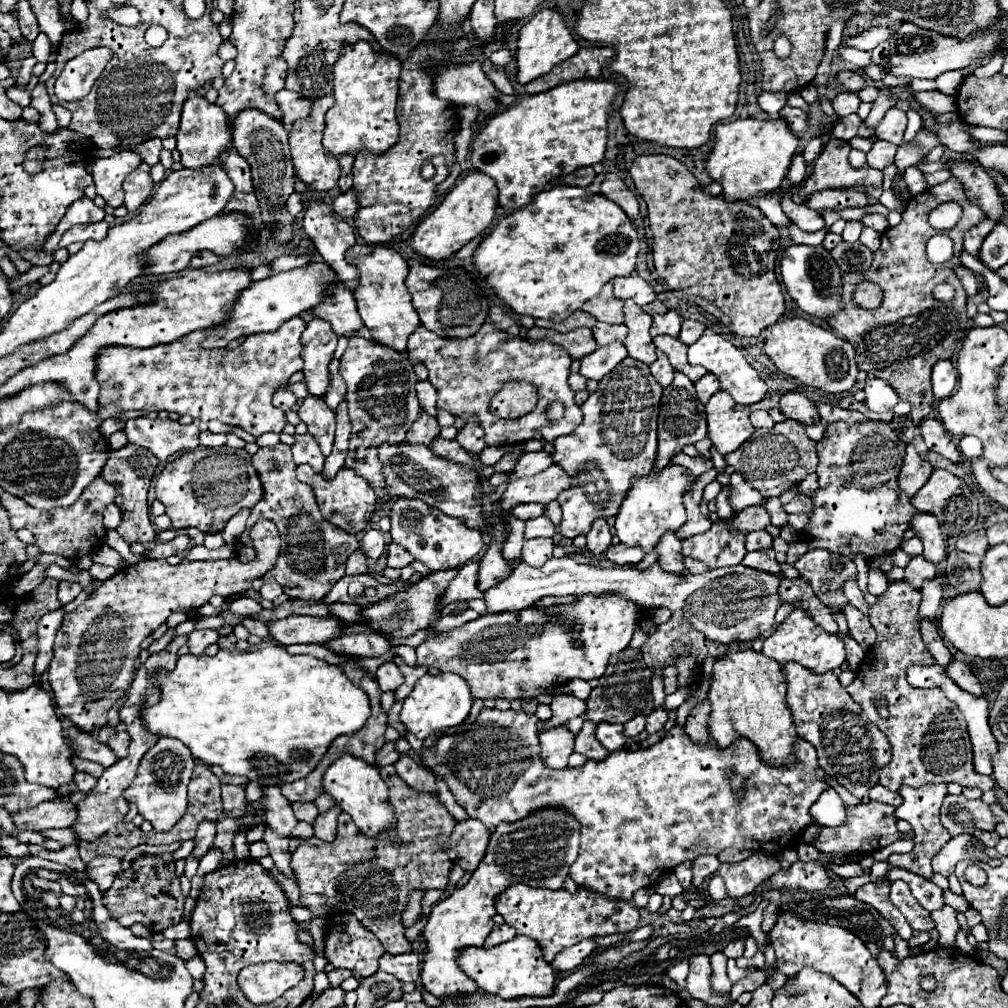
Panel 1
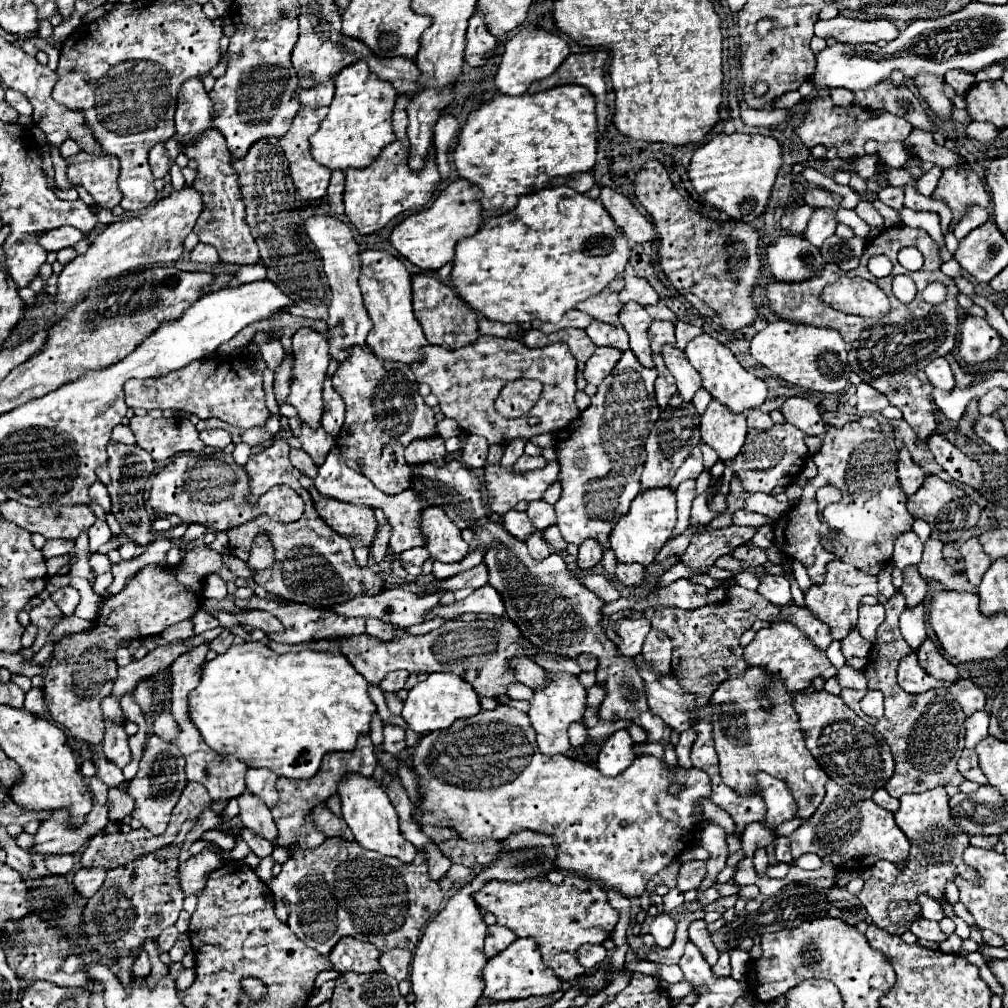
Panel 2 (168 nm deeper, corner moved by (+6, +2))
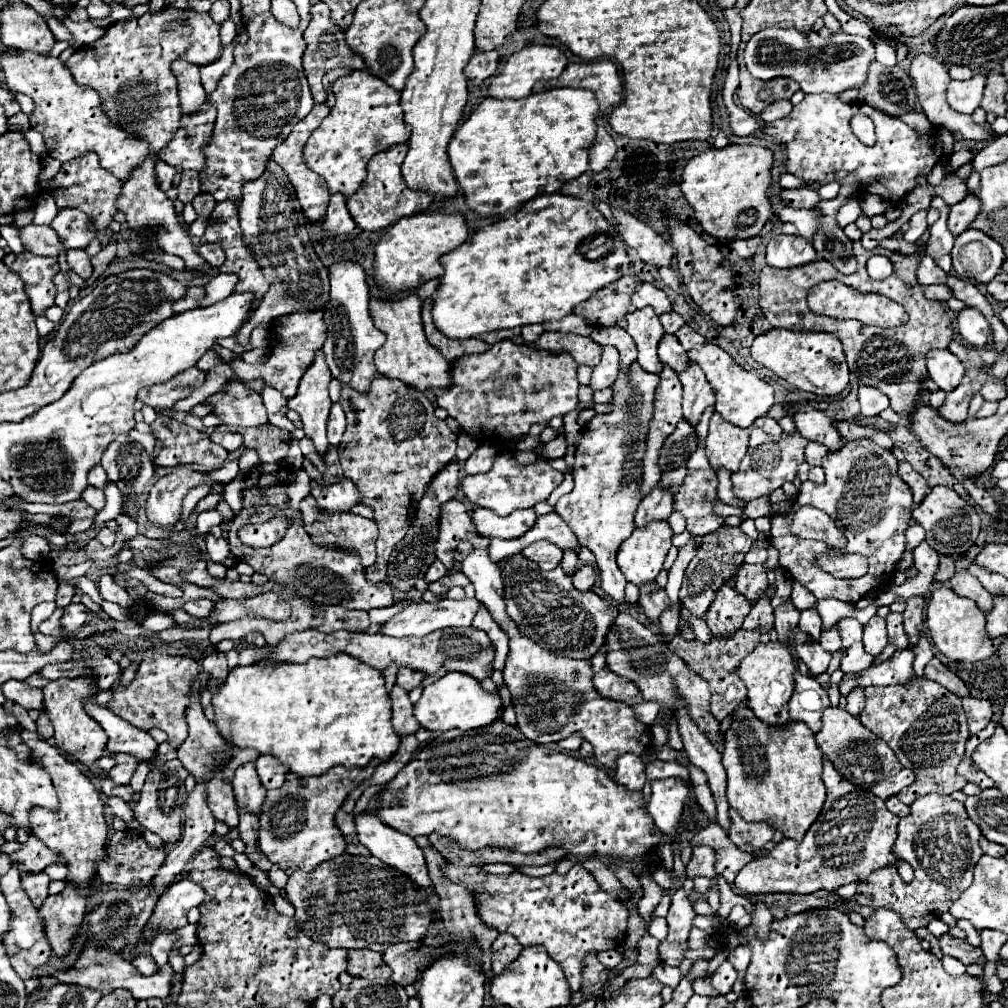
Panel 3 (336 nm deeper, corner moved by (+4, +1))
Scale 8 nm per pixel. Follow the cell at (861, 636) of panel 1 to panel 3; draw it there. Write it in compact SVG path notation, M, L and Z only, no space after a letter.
M856 642L856 644L852 644L852 646L846 650L846 654L842 656L840 668L842 668L844 672L856 674L856 672L868 670L868 668L872 666L872 662L874 662L874 656L872 656L872 654L866 654L862 642Z

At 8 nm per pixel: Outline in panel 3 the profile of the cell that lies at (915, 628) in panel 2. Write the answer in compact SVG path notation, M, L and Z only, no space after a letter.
M924 632L920 634L920 638L918 638L918 642L912 646L912 650L914 650L914 654L916 654L914 670L916 670L918 676L922 676L922 674L924 674L924 666L926 666L926 664L932 660L932 656L934 656L932 644L928 642L928 638L926 638Z

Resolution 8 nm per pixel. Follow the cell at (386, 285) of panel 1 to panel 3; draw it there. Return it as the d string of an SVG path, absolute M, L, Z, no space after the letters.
M408 294L398 300L378 300L370 298L370 318L380 332L386 334L386 344L376 350L374 362L380 374L386 378L400 378L422 392L430 388L446 388L450 384L450 366L444 356L426 340L422 330L422 300L416 294Z

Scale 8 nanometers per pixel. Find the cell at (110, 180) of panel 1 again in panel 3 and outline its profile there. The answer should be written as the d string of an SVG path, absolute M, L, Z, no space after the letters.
M86 152L70 162L64 162L60 172L54 176L54 186L56 188L62 188L64 194L62 196L56 196L56 204L58 208L80 208L82 212L86 212L94 226L98 230L104 230L108 228L108 224L114 220L114 214L118 212L116 208L116 200L120 198L122 194L122 182L108 170L104 170L100 164L98 164L98 158L96 154L92 152Z

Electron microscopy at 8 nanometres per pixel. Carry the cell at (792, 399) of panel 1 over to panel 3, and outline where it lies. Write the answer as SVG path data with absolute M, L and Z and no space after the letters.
M806 406L804 410L798 410L794 414L794 422L796 422L796 430L814 442L820 442L824 446L828 446L830 450L838 450L842 446L842 438L834 426L834 422L820 410Z

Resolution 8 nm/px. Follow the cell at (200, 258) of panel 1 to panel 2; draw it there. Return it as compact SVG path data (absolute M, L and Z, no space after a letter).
M198 243L192 249L192 261L198 261L198 263L216 263L218 261L218 251L212 245Z

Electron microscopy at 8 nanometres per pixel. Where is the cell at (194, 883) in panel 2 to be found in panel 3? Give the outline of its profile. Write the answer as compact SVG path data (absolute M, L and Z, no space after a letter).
M188 874L182 880L168 886L168 890L160 896L156 910L150 918L146 930L146 942L150 942L152 932L166 932L176 930L188 924L188 910L192 906L200 906L204 902L204 888L202 884L194 882Z

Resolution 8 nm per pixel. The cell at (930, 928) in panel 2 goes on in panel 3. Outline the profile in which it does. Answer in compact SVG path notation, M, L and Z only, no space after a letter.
M942 934L938 936L938 944L942 948L944 954L950 954L954 958L958 958L964 964L972 964L978 960L978 956L982 954L980 948L974 948L972 944L968 944L968 940L960 940L960 938L952 938L950 934Z

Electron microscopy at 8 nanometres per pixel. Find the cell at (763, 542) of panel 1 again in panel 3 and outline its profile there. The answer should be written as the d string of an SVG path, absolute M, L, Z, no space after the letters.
M740 564L736 572L736 592L746 596L750 602L758 600L766 590L766 570L762 564Z

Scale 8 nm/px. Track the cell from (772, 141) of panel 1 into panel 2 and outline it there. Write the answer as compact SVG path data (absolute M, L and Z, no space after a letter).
M718 133L708 145L696 149L688 167L688 179L696 193L718 211L724 211L728 219L752 223L766 209L780 165L782 149L774 137Z

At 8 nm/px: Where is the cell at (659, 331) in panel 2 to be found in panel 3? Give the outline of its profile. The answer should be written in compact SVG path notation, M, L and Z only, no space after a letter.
M664 334L660 344L658 344L658 356L664 364L668 364L672 370L680 372L686 368L688 364L688 356L684 352L684 348L680 346L678 338L672 336L672 334Z

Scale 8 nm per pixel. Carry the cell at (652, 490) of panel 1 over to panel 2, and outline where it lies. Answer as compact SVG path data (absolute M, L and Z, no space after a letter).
M652 489L638 493L638 497L632 501L628 515L618 519L618 525L610 535L610 545L616 555L616 561L640 563L648 567L662 549L662 545L672 537L674 525L676 525L676 495L670 489Z

